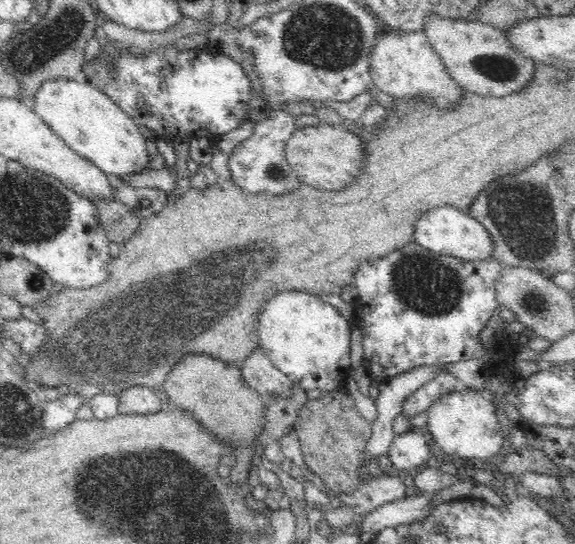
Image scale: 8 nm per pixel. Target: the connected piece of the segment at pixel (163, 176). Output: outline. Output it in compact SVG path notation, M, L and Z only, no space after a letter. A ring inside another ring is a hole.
M174 166L171 168L164 168L163 170L145 170L140 174L128 175L125 177L118 177L116 175L107 177L111 186L118 186L118 184L125 184L132 188L159 188L166 191L168 194L176 186L176 177L178 173Z

